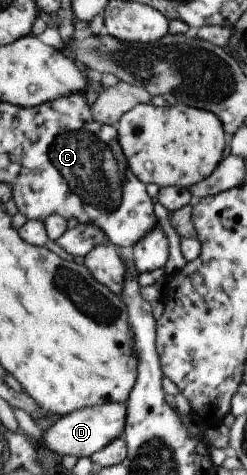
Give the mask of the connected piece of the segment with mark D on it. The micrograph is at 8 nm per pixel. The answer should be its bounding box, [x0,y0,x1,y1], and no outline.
[40,403,126,458]

